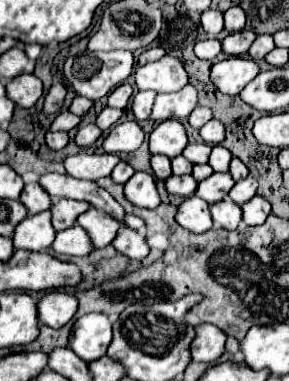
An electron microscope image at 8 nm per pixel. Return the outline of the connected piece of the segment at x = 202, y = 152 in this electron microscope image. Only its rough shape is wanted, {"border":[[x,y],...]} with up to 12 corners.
{"border":[[186,145],[184,157],[190,163],[208,163],[210,145]]}

